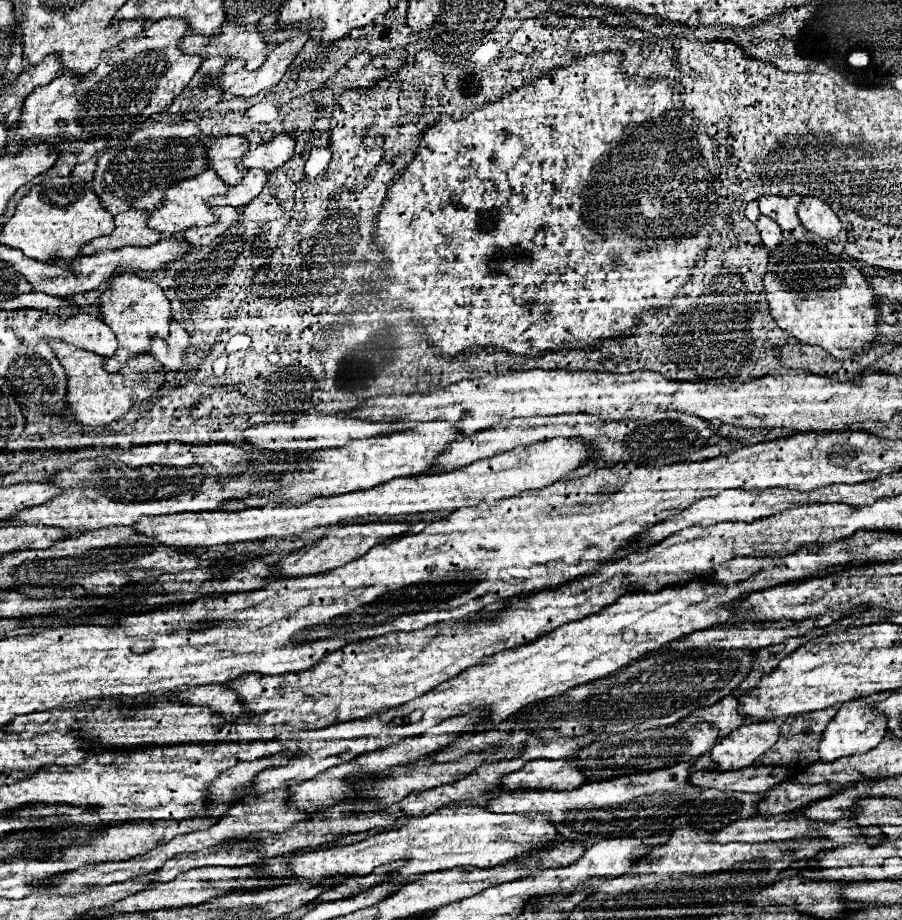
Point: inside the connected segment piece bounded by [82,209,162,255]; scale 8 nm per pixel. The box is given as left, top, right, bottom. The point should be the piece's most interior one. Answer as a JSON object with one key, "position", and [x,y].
{"position":[131,228]}

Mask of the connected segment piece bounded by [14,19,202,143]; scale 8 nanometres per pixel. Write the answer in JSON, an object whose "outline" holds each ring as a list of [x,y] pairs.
{"outline":[[[160,19],[136,37],[108,49],[100,57],[98,67],[84,79],[62,73],[46,87],[34,89],[24,99],[22,119],[14,127],[14,141],[22,143],[34,137],[72,137],[76,141],[90,141],[100,137],[120,137],[120,133],[138,129],[138,125],[154,113],[162,113],[170,107],[174,97],[190,83],[202,63],[200,57],[184,55],[178,49],[186,31],[188,25],[184,19]]]}

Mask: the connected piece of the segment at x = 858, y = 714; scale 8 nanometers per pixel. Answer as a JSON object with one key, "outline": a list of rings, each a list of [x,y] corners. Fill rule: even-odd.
{"outline":[[[862,701],[844,703],[836,713],[836,717],[826,725],[818,741],[820,761],[836,761],[844,755],[866,753],[874,749],[884,739],[884,735],[886,735],[886,717],[880,711],[874,711],[870,703],[862,703]]]}

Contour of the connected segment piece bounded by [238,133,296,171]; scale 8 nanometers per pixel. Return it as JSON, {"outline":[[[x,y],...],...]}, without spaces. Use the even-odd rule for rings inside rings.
{"outline":[[[280,133],[276,135],[272,141],[266,141],[262,145],[258,145],[256,149],[250,149],[238,163],[238,167],[244,169],[252,169],[252,167],[260,167],[266,171],[274,171],[278,167],[282,167],[292,155],[294,155],[294,137],[288,133]]]}

